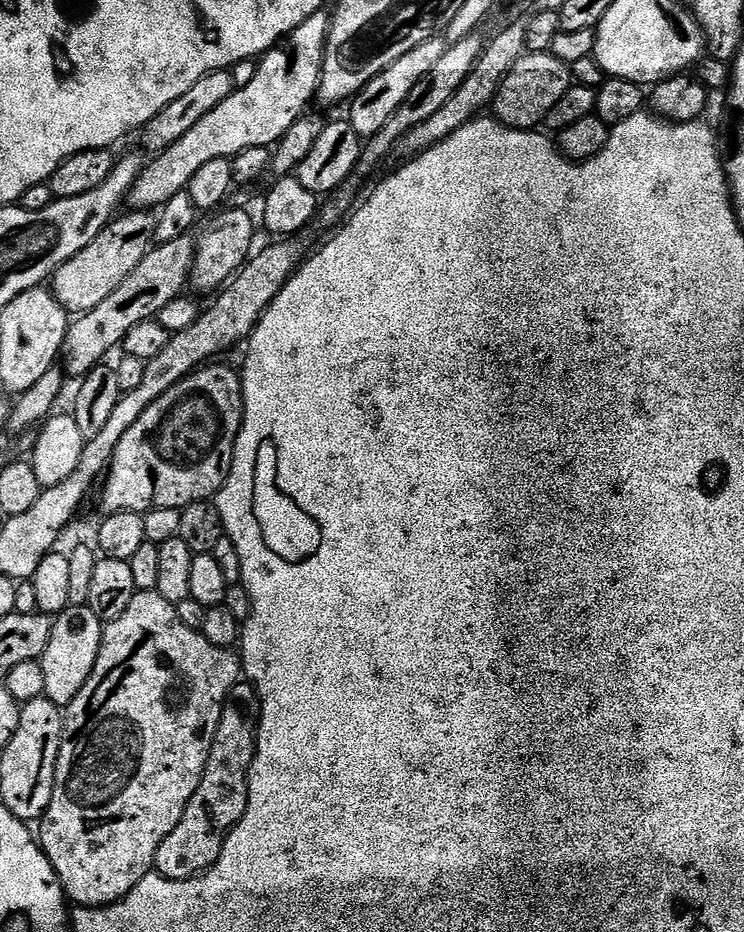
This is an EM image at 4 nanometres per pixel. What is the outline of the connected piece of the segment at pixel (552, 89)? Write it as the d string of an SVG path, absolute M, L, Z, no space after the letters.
M551 51L528 52L520 57L504 76L494 101L495 119L508 128L536 130L544 123L546 114L558 103L558 98L574 83L571 67L552 56Z

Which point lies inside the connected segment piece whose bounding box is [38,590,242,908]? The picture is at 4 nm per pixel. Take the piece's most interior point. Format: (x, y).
(135, 743)

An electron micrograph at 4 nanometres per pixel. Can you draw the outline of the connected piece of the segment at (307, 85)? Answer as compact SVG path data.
M325 11L316 12L308 16L300 23L286 39L283 46L277 46L264 54L257 63L256 74L246 86L232 92L230 98L224 99L202 122L193 126L187 134L182 134L174 146L170 146L164 152L157 152L152 160L143 165L140 176L134 182L134 186L128 192L126 204L132 210L159 210L163 208L174 194L187 189L190 178L198 174L198 169L206 166L206 162L214 162L214 158L235 158L242 150L251 148L268 148L282 139L286 130L294 126L294 122L305 115L304 106L317 95L319 91L321 66L324 64L325 42L328 40L328 30L331 24L329 15Z

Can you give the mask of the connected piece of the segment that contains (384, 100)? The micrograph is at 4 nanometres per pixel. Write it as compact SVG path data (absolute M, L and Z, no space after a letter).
M432 37L422 45L416 46L414 50L410 50L410 53L404 54L402 58L388 66L382 74L376 75L347 105L349 108L346 119L354 126L356 133L361 138L378 134L378 130L386 126L390 114L398 110L399 103L404 102L412 88L437 65L446 48L447 43L441 37Z

